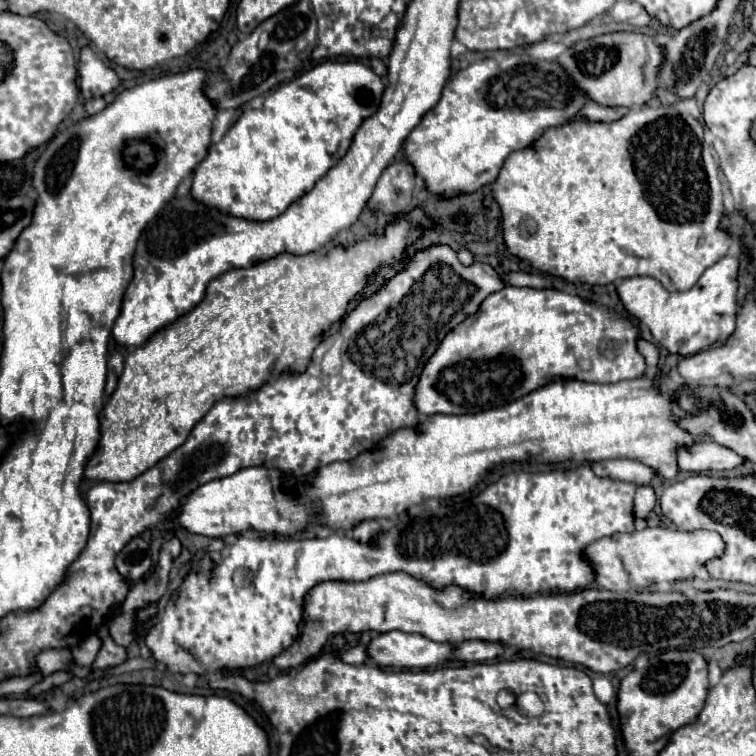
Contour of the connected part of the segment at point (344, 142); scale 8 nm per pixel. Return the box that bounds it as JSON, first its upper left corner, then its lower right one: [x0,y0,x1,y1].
[190,60,384,222]

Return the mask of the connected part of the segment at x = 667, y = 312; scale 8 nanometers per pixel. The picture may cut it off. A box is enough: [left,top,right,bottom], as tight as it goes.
[618,255,739,356]

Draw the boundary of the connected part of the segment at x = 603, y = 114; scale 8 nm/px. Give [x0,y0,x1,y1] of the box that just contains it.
[576,102,628,122]

